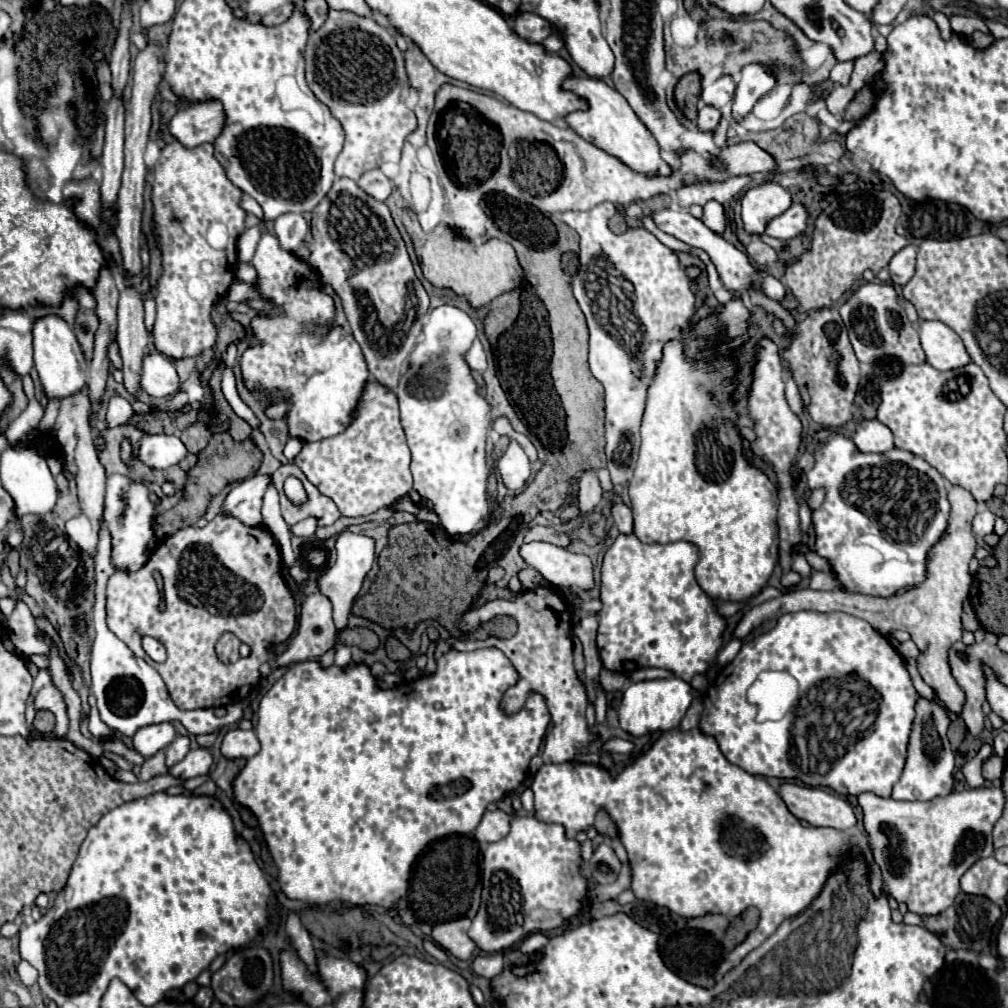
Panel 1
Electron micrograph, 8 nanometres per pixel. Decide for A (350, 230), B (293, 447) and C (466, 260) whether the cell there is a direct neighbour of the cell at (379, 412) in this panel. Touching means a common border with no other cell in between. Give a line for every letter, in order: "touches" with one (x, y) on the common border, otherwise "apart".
A: touches (380, 384)
B: touches (300, 451)
C: apart

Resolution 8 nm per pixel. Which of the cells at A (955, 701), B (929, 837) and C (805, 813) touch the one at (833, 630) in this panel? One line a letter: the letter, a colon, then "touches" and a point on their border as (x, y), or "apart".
A: touches (833, 611)
B: touches (874, 793)
C: touches (823, 788)

